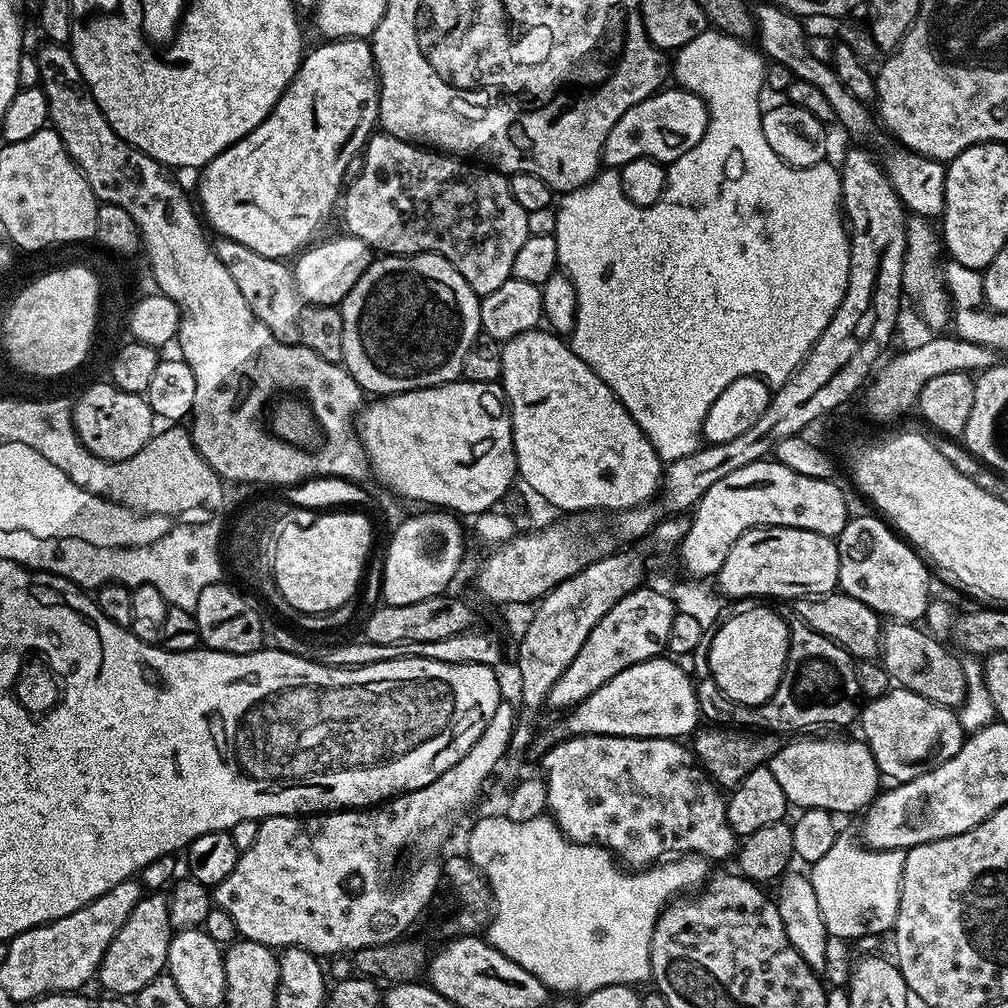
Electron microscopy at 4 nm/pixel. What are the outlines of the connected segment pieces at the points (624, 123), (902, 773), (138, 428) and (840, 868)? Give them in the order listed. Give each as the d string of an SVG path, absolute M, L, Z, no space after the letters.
M679 86L671 87L658 90L653 96L648 96L642 102L638 102L638 106L630 106L630 110L626 110L626 114L622 114L618 122L614 122L614 130L606 134L606 142L602 146L602 160L607 167L618 170L626 166L626 162L634 162L634 158L650 158L667 166L678 158L682 158L686 150L694 150L694 146L702 142L702 134L706 134L708 125L708 108L704 105L703 98Z
M892 686L886 694L873 696L865 704L868 705L858 712L859 735L874 754L881 777L889 776L889 781L918 778L918 774L946 762L946 758L954 758L962 750L966 729L961 726L959 715L938 702L930 702L930 698L922 698L922 694Z
M92 382L79 395L80 405L72 418L72 425L82 446L86 446L90 454L120 464L126 458L134 458L142 446L152 441L158 420L152 415L152 407L141 393L127 392L111 382Z
M838 838L834 846L830 846L830 854L826 854L826 858L818 858L818 862L810 866L810 879L818 898L818 910L822 910L822 922L826 922L829 937L836 939L837 936L840 940L860 940L863 936L891 933L898 918L904 852L873 851L863 843L855 842Z

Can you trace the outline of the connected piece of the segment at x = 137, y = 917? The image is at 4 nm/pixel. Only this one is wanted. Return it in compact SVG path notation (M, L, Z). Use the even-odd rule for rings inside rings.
M160 890L141 895L138 906L134 906L134 910L130 910L130 918L122 922L100 963L98 981L108 991L105 993L116 998L132 998L142 990L142 986L146 986L146 982L154 982L154 978L167 969L173 935L167 895Z

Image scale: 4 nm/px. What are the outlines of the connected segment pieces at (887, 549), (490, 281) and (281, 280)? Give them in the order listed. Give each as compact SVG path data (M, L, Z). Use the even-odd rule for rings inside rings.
M853 515L836 540L839 591L864 602L870 610L889 621L923 621L927 617L930 603L929 565L925 557L897 535L879 515L871 515Z
M380 130L369 136L367 144L362 149L360 173L351 177L350 183L343 189L342 208L344 204L344 224L348 227L345 229L347 235L362 238L362 242L366 242L380 254L390 256L417 256L420 252L438 254L442 258L449 260L454 266L454 270L458 270L458 274L462 274L462 278L466 278L466 282L475 290L476 295L483 298L486 294L498 290L498 286L502 286L502 282L513 279L512 267L514 266L514 258L518 255L522 242L526 242L526 238L530 234L530 228L528 228L530 213L522 210L522 206L518 206L508 181L509 177L507 175L501 174L487 166L477 166L475 163L465 162L463 159L451 154L445 154L439 150L429 150L419 144L411 144L405 140L399 140Z
M223 238L217 239L214 247L222 266L226 266L230 278L234 278L238 285L242 298L246 298L246 306L254 310L254 318L258 318L258 322L262 322L262 326L266 326L274 338L314 350L314 354L326 358L326 362L339 364L343 361L339 307L305 302L298 294L295 282L291 280L292 269L285 261L271 260L250 250L250 246L242 246L242 242Z

